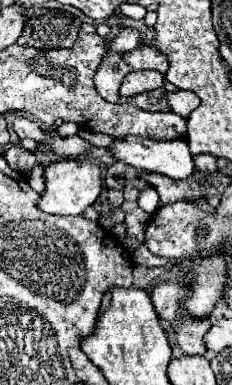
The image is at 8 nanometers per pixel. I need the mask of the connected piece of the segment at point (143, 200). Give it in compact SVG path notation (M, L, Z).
M152 187L144 189L144 191L138 195L138 205L140 205L140 209L144 209L146 213L154 213L154 211L156 211L156 205L158 205L158 193L156 193Z

